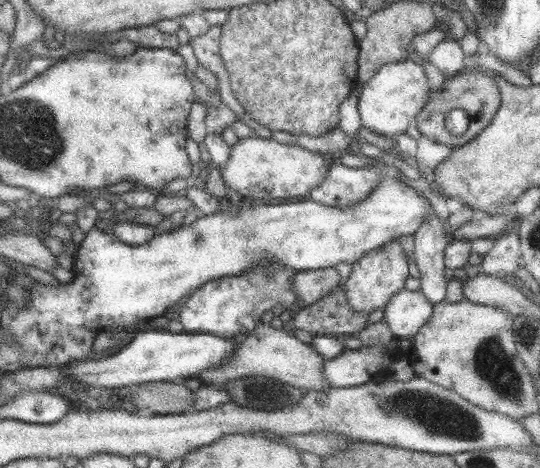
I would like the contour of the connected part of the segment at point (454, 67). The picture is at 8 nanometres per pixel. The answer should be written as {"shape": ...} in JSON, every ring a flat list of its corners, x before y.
{"shape":[[444,39,437,46,434,46,426,60,446,78,454,77,465,68,463,64,464,57,457,40]]}

